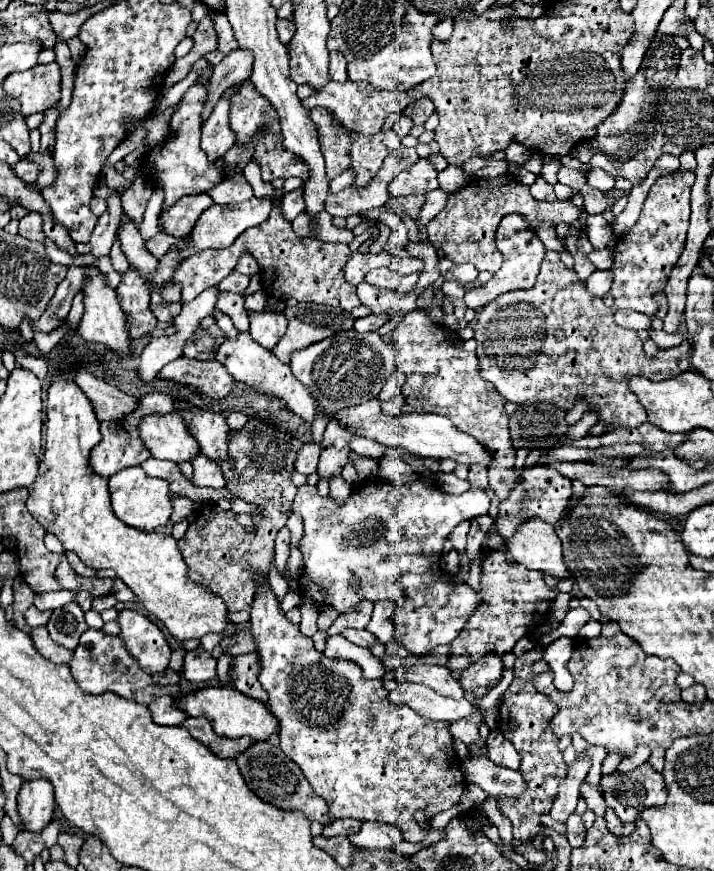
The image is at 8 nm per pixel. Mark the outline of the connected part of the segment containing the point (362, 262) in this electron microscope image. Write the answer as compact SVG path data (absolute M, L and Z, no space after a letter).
M352 252L348 262L344 264L344 278L350 286L356 286L364 280L364 274L370 272L372 268L380 266L390 266L392 256L388 252L380 254L362 254L362 252Z

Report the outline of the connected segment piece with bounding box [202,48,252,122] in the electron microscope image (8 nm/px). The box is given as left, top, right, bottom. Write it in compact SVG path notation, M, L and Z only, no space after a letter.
M242 48L228 52L222 58L222 62L218 66L214 66L214 74L212 74L210 88L208 88L208 104L204 108L202 122L210 116L210 110L216 106L216 102L220 100L220 96L226 88L248 80L250 72L252 72L250 68L252 68L252 52L242 50Z

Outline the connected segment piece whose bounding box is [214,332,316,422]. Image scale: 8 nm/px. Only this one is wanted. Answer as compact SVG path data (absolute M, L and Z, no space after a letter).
M240 332L234 340L232 338L226 338L218 346L218 350L214 354L216 354L216 360L232 374L232 378L246 382L246 384L254 386L256 390L260 390L264 394L282 398L288 404L288 408L294 414L302 416L306 422L312 422L314 420L314 416L316 416L316 402L312 400L308 388L304 388L304 384L300 384L292 376L288 364L282 364L276 356L272 356L272 352L268 352L266 348L262 348L248 332Z

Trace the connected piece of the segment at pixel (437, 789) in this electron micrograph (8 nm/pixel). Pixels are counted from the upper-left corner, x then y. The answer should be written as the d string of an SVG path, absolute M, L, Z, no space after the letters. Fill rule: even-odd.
M272 588L258 590L252 602L252 638L260 660L258 682L268 692L268 708L280 722L280 748L300 766L312 790L322 796L332 818L378 820L394 824L402 830L404 840L418 844L428 836L428 828L420 826L414 814L422 810L428 818L458 804L464 792L464 774L460 760L452 750L450 722L430 720L408 706L388 704L388 692L382 680L368 680L352 660L326 658L314 648L312 638L304 636L280 610Z

